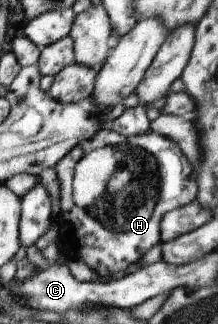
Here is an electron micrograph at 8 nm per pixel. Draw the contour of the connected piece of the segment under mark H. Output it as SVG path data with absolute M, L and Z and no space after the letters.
M106 126L91 139L81 140L54 168L60 184L59 216L62 224L71 230L78 244L78 257L101 276L110 276L118 270L125 271L158 242L163 242L161 222L164 215L180 206L192 204L198 196L196 168L190 164L181 146L152 130L127 137Z

